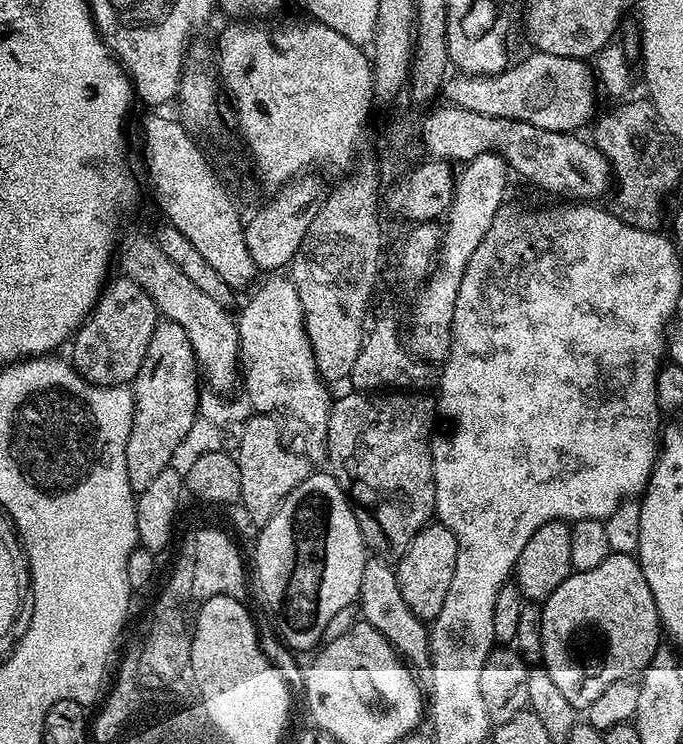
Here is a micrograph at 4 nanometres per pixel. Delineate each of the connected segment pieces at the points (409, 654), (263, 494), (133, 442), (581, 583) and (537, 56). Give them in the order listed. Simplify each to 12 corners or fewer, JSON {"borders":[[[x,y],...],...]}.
{"borders":[[[364,566],[358,608],[413,669],[431,661],[429,629],[395,571]],[[249,415],[234,449],[243,513],[267,522],[310,462],[275,415]],[[161,319],[130,385],[126,478],[146,490],[198,419],[186,331]],[[635,555],[543,601],[542,667],[577,710],[642,673],[662,625]],[[537,51],[449,75],[457,108],[576,134],[597,115],[589,61]]]}

